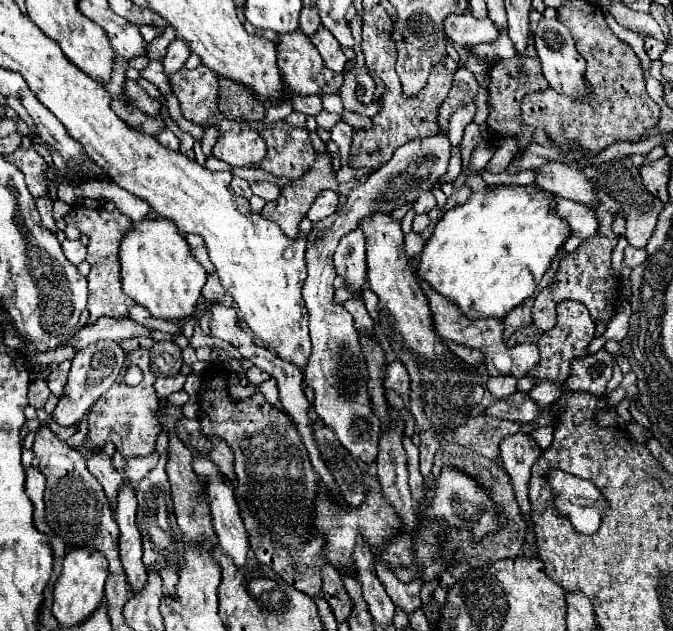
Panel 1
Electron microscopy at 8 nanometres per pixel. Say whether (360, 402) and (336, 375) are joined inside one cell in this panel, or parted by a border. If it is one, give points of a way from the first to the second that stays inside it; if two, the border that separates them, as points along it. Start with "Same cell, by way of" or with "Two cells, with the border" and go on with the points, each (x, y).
Same cell, by way of (348, 391)

